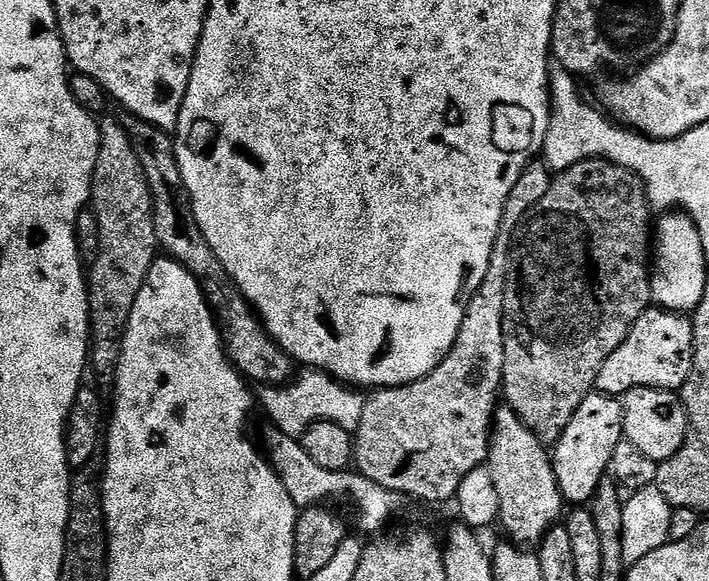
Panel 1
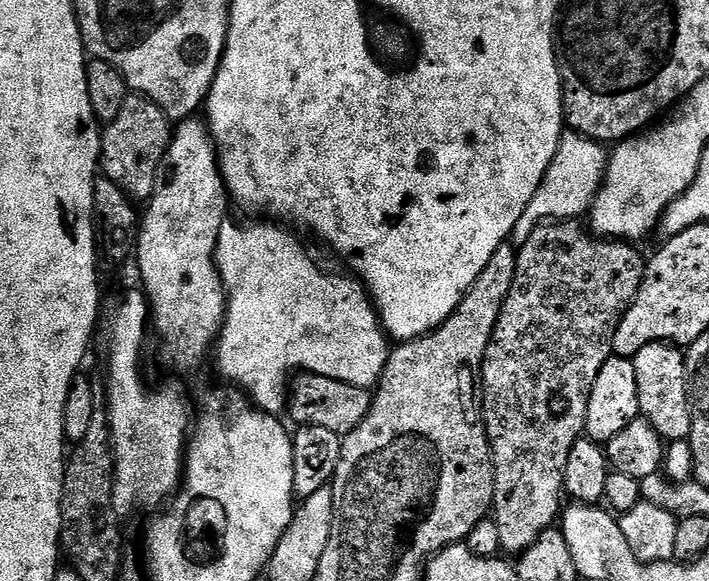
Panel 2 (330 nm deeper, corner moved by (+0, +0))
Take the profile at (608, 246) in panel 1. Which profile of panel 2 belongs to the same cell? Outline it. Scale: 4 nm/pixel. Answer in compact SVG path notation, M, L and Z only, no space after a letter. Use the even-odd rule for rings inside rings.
M576 220L545 222L534 230L534 234L530 234L530 238L526 238L524 244L519 245L516 253L514 282L510 286L510 294L506 294L506 302L502 302L502 310L498 314L498 322L494 326L490 346L486 346L484 365L480 368L478 377L478 384L482 389L484 432L488 436L488 445L492 451L492 469L494 470L494 498L490 516L496 521L496 533L500 539L498 548L501 553L524 553L534 545L542 533L549 531L555 525L552 524L555 520L557 523L558 517L561 515L560 496L565 495L566 458L570 454L570 450L574 450L574 442L578 442L585 435L584 423L586 422L586 410L590 406L590 390L594 386L594 382L598 382L598 370L602 370L602 366L606 366L606 362L614 354L612 351L614 334L644 281L646 256L643 256L636 248L639 247L632 242L601 238Z

